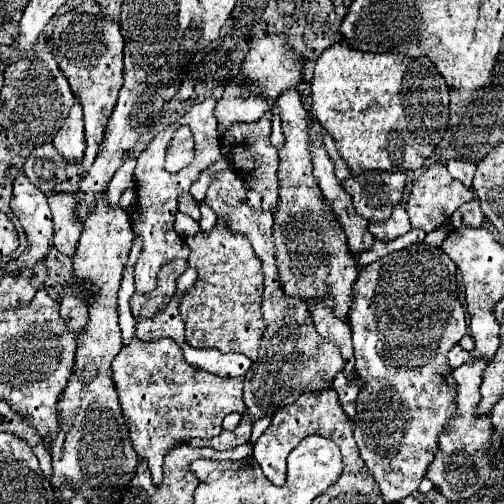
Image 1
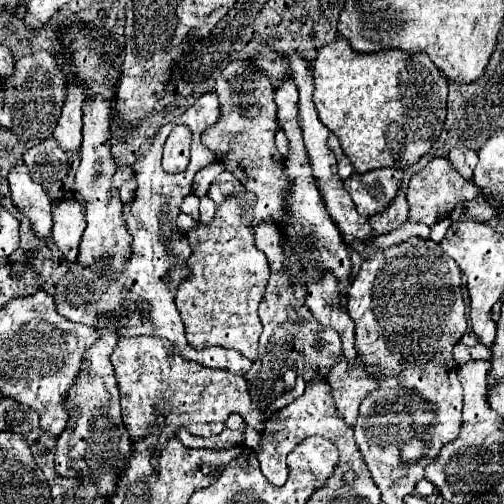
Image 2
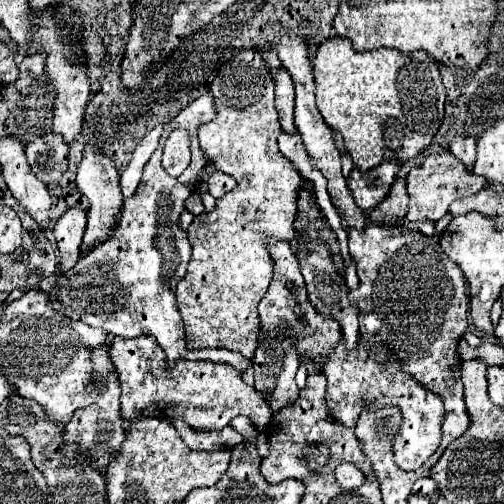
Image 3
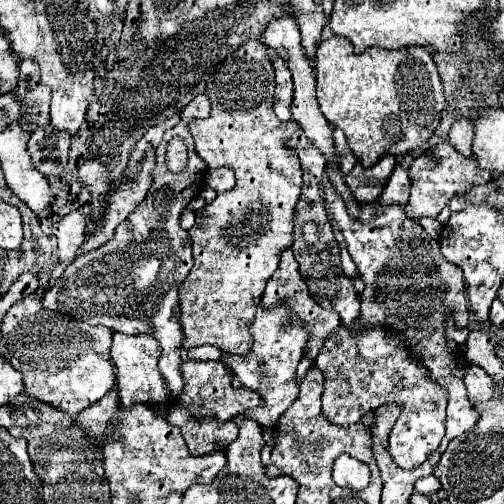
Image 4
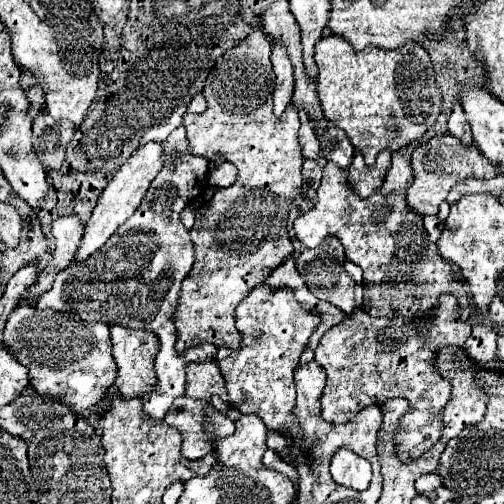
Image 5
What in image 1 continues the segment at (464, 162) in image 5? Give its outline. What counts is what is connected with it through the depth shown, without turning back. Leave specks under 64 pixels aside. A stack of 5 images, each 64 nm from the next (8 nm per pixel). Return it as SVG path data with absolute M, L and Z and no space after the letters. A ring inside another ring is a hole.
M434 162L428 166L422 176L412 184L412 192L406 202L406 212L410 216L412 226L418 226L426 232L432 232L434 228L446 224L456 208L460 208L464 202L470 202L474 198L474 190L468 190L464 184L460 184L456 178L448 174L448 168L444 162Z

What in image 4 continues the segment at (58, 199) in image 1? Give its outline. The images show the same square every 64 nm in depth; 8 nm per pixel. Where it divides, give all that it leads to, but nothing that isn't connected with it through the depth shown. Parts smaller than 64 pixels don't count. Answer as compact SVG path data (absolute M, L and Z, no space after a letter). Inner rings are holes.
M70 212L60 222L52 226L54 236L58 238L58 266L50 272L48 286L52 286L64 272L68 264L78 256L78 248L84 244L86 218L80 212Z

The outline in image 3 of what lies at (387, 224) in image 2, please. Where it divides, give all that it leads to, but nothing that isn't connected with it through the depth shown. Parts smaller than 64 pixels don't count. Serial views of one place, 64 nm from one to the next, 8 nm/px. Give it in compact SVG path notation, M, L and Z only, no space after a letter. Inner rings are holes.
M396 178L388 196L368 212L368 216L372 216L374 220L386 220L388 216L392 216L392 220L400 222L406 216L408 210L408 190L406 190L406 178Z

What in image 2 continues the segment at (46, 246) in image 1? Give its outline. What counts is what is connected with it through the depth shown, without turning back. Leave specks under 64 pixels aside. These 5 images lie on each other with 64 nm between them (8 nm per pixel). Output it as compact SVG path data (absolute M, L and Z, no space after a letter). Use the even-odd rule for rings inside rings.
M18 158L16 166L10 170L8 184L12 192L12 202L24 216L30 218L36 236L48 238L52 230L52 200L48 198L44 188L30 178L22 158Z

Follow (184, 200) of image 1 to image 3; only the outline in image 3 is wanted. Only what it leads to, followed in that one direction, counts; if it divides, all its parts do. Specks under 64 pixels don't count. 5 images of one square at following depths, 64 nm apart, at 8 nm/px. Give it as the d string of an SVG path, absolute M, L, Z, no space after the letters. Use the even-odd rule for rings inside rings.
M194 192L194 194L186 200L186 210L190 210L194 216L198 216L198 214L204 212L204 204L202 204L202 198L200 198L200 192Z

